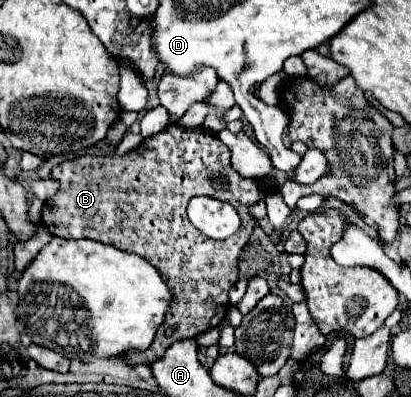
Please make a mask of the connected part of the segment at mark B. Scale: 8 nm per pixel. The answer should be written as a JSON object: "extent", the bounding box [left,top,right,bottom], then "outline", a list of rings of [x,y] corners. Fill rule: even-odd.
{"extent":[43,124,273,358],"outline":[[[169,124],[159,134],[145,138],[135,150],[131,150],[123,156],[117,156],[117,154],[81,156],[75,160],[67,160],[51,170],[51,176],[55,180],[59,180],[61,188],[53,198],[49,198],[45,202],[43,224],[53,236],[75,238],[75,240],[89,238],[89,240],[113,244],[115,248],[121,248],[127,252],[135,252],[135,254],[143,256],[149,264],[153,264],[159,270],[161,278],[173,290],[175,298],[167,312],[165,324],[157,332],[155,342],[151,344],[151,350],[149,350],[149,352],[157,352],[157,358],[161,358],[173,342],[171,338],[165,336],[167,324],[175,328],[173,336],[183,336],[183,338],[185,336],[195,338],[197,334],[221,324],[221,320],[225,318],[225,314],[229,310],[229,290],[239,280],[237,256],[241,254],[243,246],[247,244],[247,240],[257,224],[257,220],[249,214],[249,206],[261,202],[269,192],[273,192],[257,178],[241,178],[239,172],[233,170],[229,160],[231,160],[231,150],[217,138],[215,132],[211,132],[207,128],[183,128],[179,124]],[[215,172],[223,172],[227,176],[227,180],[229,180],[227,192],[217,192],[211,186],[209,176]],[[193,196],[209,196],[209,198],[225,200],[231,206],[235,206],[235,210],[241,216],[241,228],[237,230],[237,234],[233,234],[231,238],[225,238],[225,240],[213,240],[213,238],[207,238],[205,234],[201,234],[187,218],[187,204]]]}

